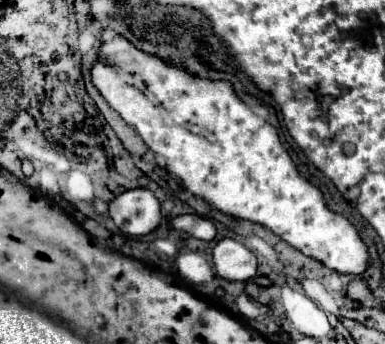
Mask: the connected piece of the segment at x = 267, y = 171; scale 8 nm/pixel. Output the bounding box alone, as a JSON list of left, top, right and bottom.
[89,29,369,275]

